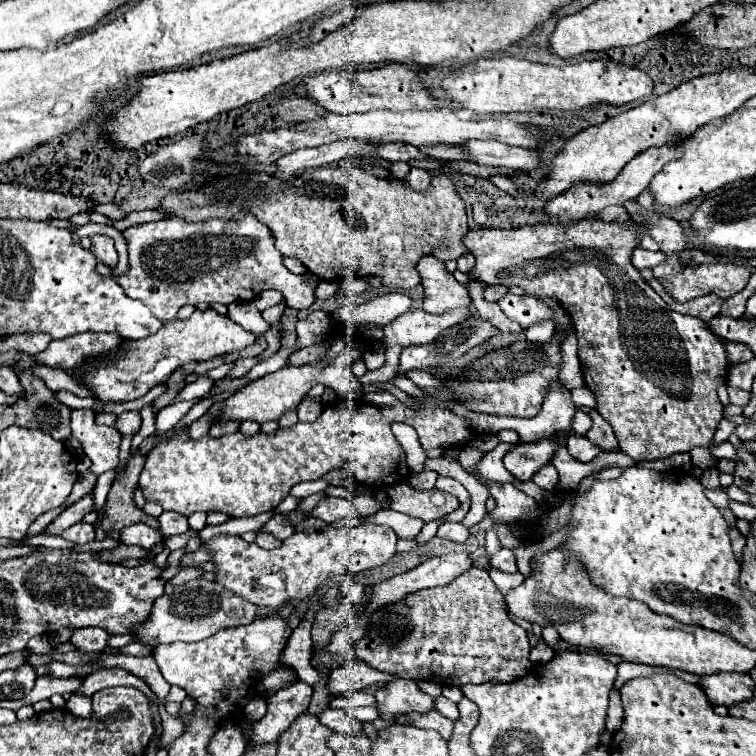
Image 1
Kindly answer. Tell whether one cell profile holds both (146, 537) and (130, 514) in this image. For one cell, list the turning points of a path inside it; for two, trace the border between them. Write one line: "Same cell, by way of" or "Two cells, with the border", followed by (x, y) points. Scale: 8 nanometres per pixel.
Two cells, with the border (120, 530), (123, 529), (123, 527), (128, 527), (129, 525), (134, 525), (135, 523), (146, 523), (151, 527), (157, 528), (157, 531), (160, 532)

